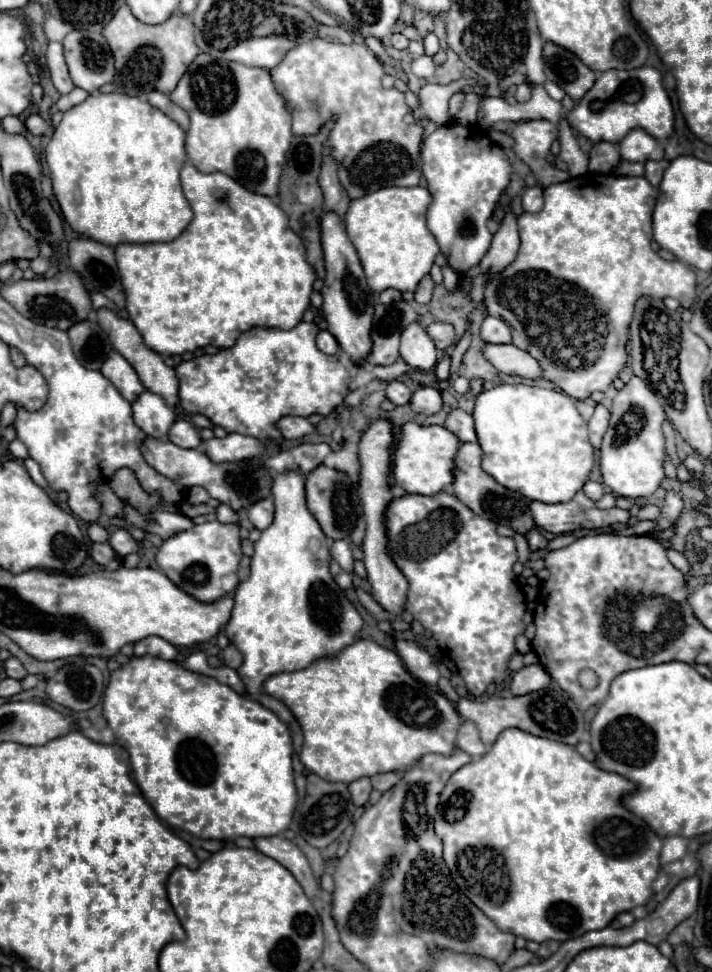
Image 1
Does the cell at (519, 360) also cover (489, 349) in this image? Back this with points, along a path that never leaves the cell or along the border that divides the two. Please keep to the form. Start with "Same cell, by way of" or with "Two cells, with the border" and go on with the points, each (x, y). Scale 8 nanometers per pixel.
Same cell, by way of (504, 358)

